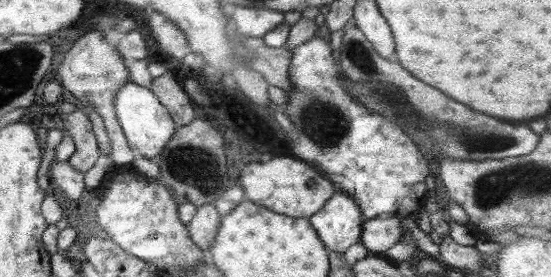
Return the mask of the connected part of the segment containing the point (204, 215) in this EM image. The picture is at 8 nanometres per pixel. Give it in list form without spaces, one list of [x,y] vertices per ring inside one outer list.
[[[203,204],[197,207],[194,218],[187,224],[189,237],[202,250],[209,252],[214,244],[222,216],[218,214],[214,204]]]

